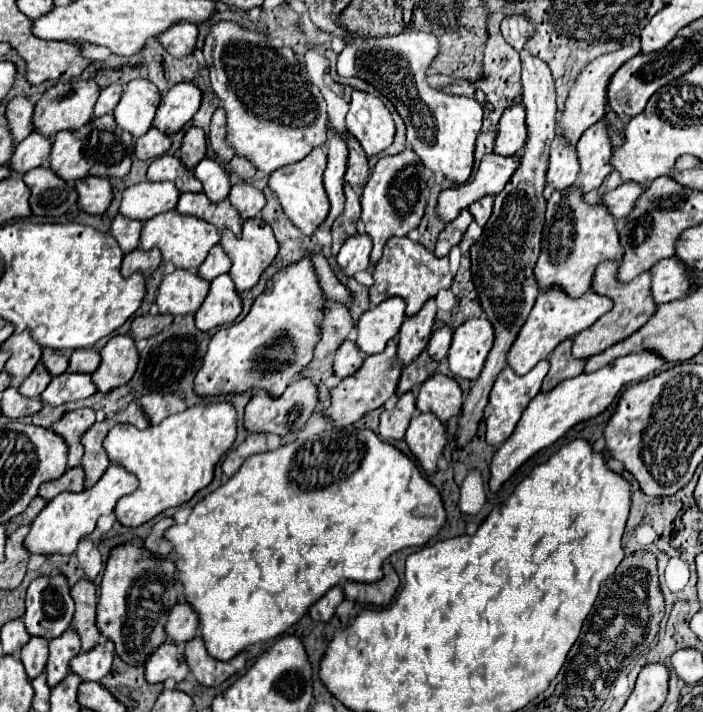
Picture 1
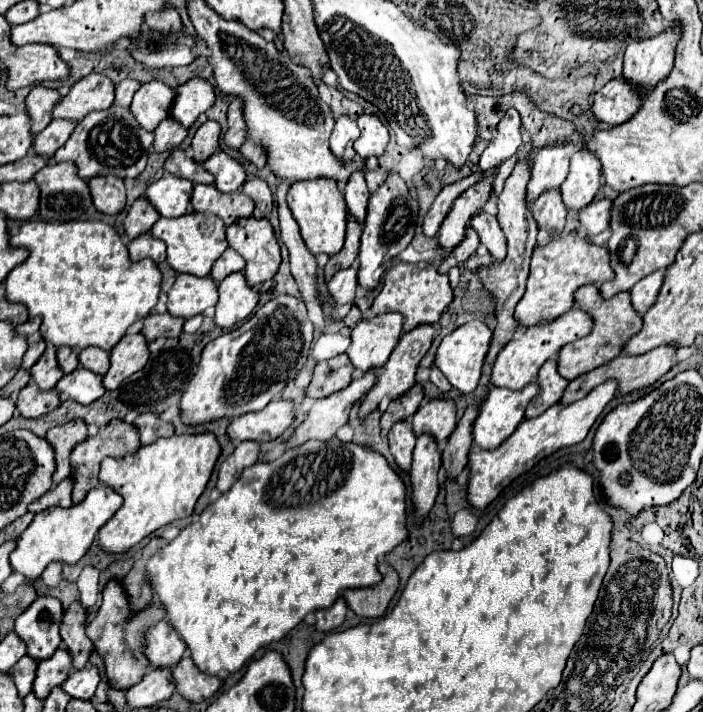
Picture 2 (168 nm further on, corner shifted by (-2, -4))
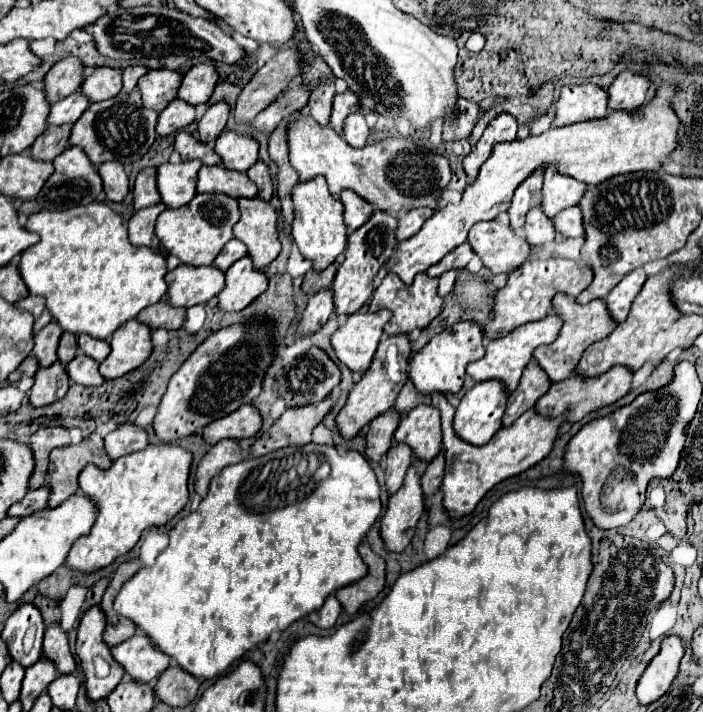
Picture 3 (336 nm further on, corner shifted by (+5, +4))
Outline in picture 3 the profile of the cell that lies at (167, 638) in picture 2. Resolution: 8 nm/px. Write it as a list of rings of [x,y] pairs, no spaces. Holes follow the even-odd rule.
[[[142,632],[114,646],[112,656],[138,682],[150,682],[170,666],[170,656],[152,646],[152,640]]]

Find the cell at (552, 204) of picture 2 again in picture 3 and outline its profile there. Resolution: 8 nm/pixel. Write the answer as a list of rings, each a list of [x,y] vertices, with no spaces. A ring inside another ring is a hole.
[[[532,208],[526,216],[526,240],[532,246],[540,246],[546,242],[552,242],[556,232],[552,220],[544,214],[542,208]]]

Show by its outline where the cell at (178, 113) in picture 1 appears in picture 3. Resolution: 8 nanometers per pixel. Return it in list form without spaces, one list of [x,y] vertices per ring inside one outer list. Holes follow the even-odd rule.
[[[212,62],[196,64],[184,74],[182,86],[178,88],[178,98],[192,106],[204,104],[212,96],[216,82],[218,82],[218,74]]]

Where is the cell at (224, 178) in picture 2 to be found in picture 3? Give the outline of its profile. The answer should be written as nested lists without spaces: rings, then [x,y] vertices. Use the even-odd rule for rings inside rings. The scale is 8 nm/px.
[[[224,130],[214,146],[226,170],[246,172],[258,160],[258,142],[250,136],[240,136],[236,132]]]

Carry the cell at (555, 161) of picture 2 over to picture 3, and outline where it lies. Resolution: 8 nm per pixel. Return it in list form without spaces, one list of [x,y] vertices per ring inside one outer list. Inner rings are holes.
[[[538,168],[532,172],[532,176],[528,176],[520,188],[516,188],[514,198],[512,198],[512,206],[510,206],[510,224],[512,228],[518,228],[524,224],[526,212],[534,206],[542,204],[542,180],[544,180],[544,170],[546,168]]]

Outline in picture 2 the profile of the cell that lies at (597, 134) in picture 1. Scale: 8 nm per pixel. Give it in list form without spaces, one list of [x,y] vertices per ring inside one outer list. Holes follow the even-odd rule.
[[[579,150],[571,156],[571,166],[565,182],[561,184],[559,192],[567,210],[581,210],[597,196],[603,184],[599,172],[599,160],[591,152]]]

